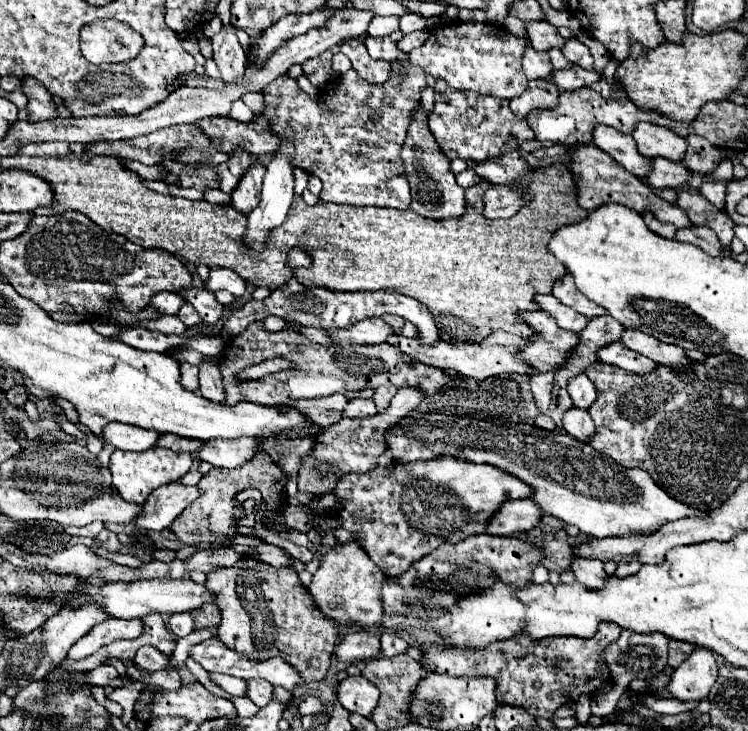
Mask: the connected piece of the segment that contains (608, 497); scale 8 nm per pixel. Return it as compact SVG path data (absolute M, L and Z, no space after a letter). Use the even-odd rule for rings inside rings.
M406 417L390 429L388 449L398 463L456 457L462 461L496 465L528 483L534 489L532 499L546 515L568 525L576 525L580 533L594 539L628 537L636 533L650 535L664 523L702 515L700 511L672 499L646 471L624 469L604 453L592 449L588 443L526 423L504 425L488 419L446 417L446 421L426 421L424 417Z

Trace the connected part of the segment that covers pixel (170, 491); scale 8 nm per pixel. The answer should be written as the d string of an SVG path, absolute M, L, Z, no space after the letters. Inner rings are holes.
M180 481L168 483L168 487L158 487L152 491L152 495L146 499L144 511L136 517L134 533L130 538L137 540L137 536L150 531L162 531L172 524L175 519L190 501L198 497L197 486L182 485Z

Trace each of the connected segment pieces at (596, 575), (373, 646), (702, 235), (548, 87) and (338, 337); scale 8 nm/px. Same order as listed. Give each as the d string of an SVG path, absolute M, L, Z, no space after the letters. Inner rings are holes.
M572 555L570 569L576 575L576 579L590 589L600 589L608 577L604 571L604 563L600 559L592 559L592 557Z
M354 631L336 647L336 657L344 663L368 661L380 655L380 637L372 631Z
M688 227L688 229L678 229L676 233L678 241L686 241L692 243L696 247L700 247L704 253L708 255L716 255L716 257L730 257L730 249L724 247L716 233L710 227Z
M530 81L528 89L510 101L510 109L518 117L526 117L536 109L552 109L558 103L558 87L550 81Z
M378 317L364 319L350 329L338 329L332 333L334 343L338 345L378 345L386 343L388 335L392 335L392 327Z

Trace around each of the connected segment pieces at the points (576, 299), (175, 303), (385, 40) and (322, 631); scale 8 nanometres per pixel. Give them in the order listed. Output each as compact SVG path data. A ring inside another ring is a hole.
M568 273L564 279L556 281L556 285L554 285L554 289L552 289L552 295L554 295L558 301L562 301L564 305L568 305L568 307L576 309L578 313L586 315L588 319L592 319L592 317L600 317L600 315L606 315L604 307L592 303L590 299L586 299L586 297L576 289L574 279L572 279L570 273Z
M158 293L152 297L152 305L162 313L162 315L176 315L178 309L184 305L184 297L178 293Z
M396 31L386 37L366 37L364 43L366 43L366 49L372 59L382 59L388 63L402 63L406 67L408 55L404 51L400 51L396 45L400 39L402 39L402 33Z
M240 559L238 565L232 569L220 569L220 571L208 573L206 585L208 585L208 591L216 595L216 605L222 615L222 621L218 627L218 639L228 649L242 653L252 661L282 657L300 673L304 681L324 679L338 641L338 625L320 613L308 589L300 585L294 569L276 569L272 565L260 563L254 559Z

